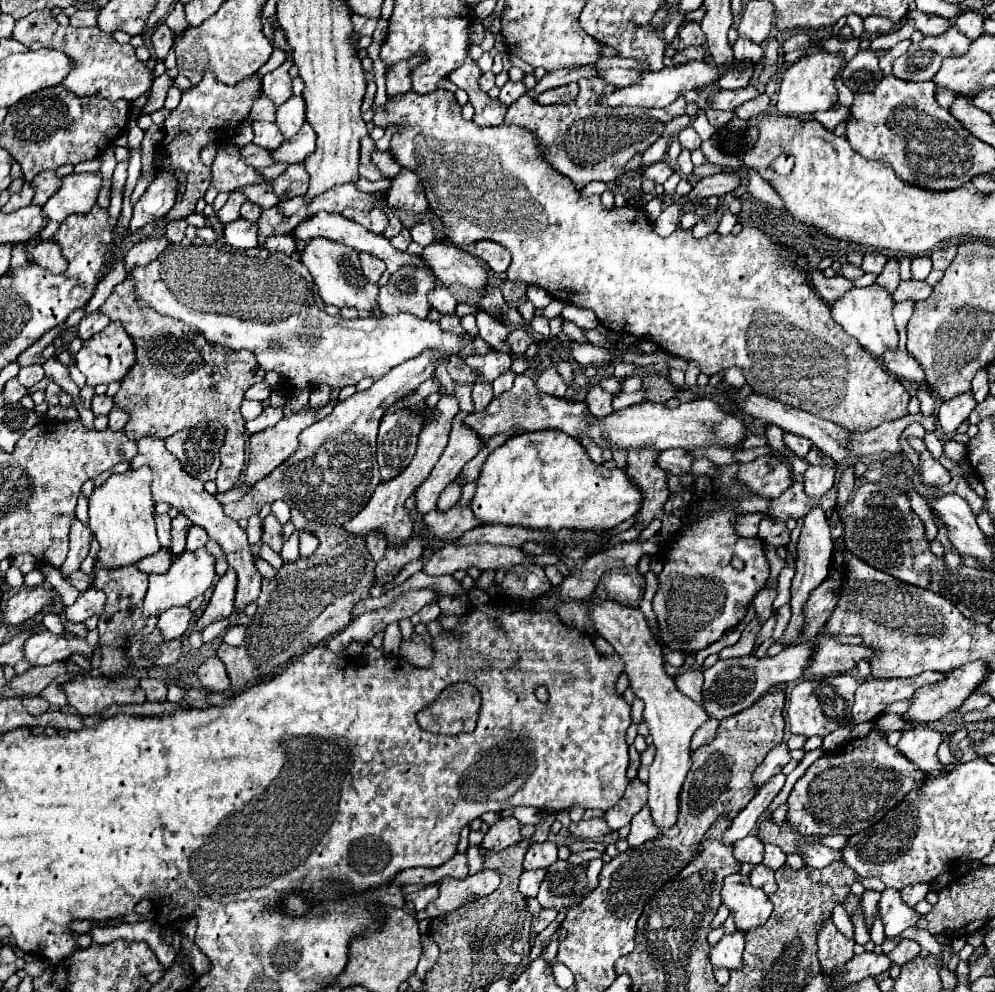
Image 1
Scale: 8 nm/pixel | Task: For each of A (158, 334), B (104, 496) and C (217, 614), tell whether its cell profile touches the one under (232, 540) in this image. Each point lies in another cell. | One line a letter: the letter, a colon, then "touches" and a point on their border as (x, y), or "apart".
A: touches (151, 436)
B: touches (150, 479)
C: touches (235, 587)

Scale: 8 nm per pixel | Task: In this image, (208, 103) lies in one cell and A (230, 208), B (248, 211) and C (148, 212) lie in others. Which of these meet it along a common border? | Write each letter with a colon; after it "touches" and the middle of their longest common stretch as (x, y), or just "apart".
A: apart
B: apart
C: touches (171, 208)

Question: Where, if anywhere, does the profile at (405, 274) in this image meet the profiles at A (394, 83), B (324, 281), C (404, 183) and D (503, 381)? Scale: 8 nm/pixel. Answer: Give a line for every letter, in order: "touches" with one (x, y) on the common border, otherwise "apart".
A: apart
B: touches (378, 303)
C: apart
D: apart

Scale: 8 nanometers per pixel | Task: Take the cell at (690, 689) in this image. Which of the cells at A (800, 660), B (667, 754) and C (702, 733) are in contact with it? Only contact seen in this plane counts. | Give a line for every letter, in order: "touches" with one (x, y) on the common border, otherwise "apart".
A: touches (702, 689)
B: touches (684, 693)
C: apart

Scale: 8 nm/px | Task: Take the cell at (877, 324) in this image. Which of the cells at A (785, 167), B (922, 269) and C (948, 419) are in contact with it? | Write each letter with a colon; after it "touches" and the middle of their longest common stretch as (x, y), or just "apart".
A: apart
B: apart
C: apart

